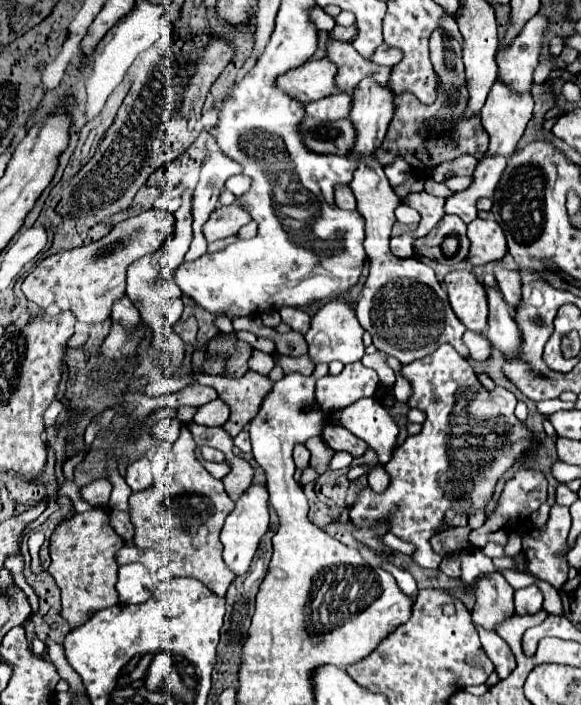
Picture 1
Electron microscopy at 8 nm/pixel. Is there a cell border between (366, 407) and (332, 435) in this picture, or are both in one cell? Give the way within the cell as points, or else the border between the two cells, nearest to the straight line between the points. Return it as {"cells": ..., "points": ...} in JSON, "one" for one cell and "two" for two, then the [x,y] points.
{"cells":"two","points":[[327,418],[330,423],[345,427],[357,438],[364,440],[368,447]]}

